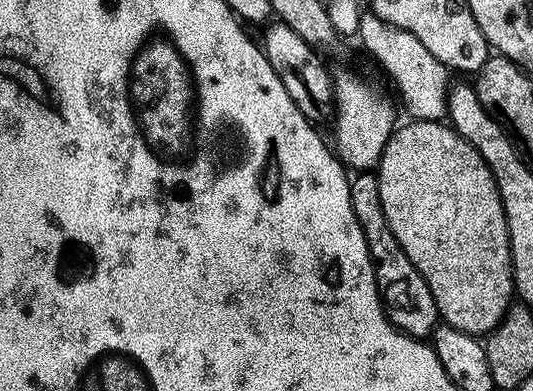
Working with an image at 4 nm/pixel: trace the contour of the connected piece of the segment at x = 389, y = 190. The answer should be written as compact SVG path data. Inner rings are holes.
M431 120L409 121L406 127L398 126L393 132L393 136L387 141L387 145L381 154L381 162L375 168L375 174L379 181L379 201L383 205L383 217L387 217L387 225L391 225L391 233L395 233L395 241L399 241L403 253L419 269L419 273L427 281L431 293L435 297L437 314L448 326L459 329L468 335L478 337L488 336L490 331L497 328L498 323L505 316L515 299L513 290L513 261L511 259L511 249L509 248L509 234L507 233L507 221L505 220L505 210L503 201L499 197L499 189L495 185L495 177L483 161L483 157L469 144L464 137L454 131L448 122L433 122Z

